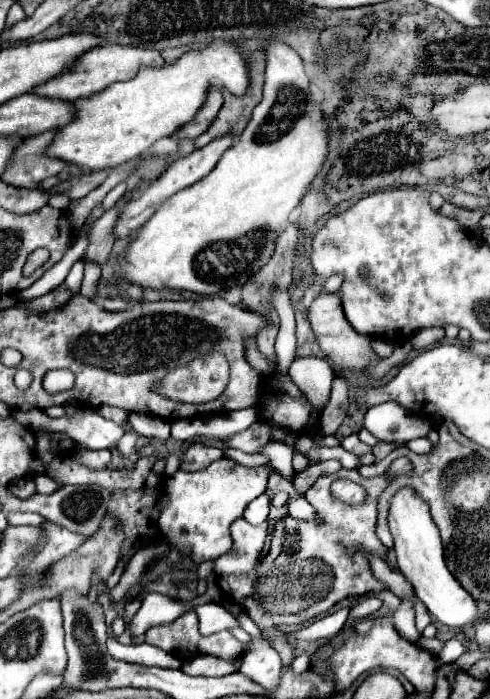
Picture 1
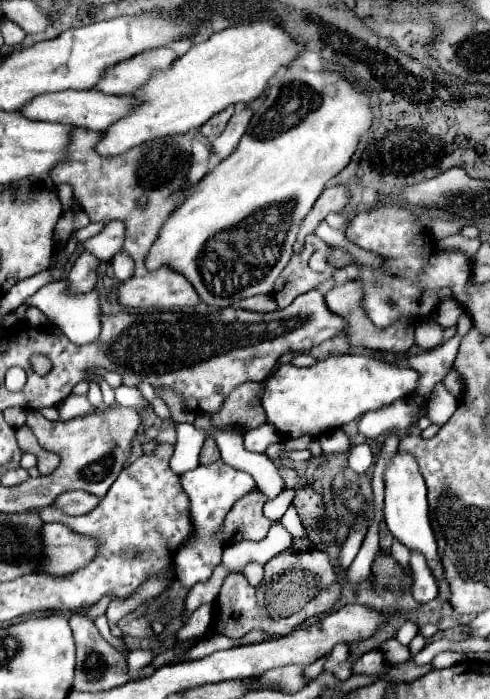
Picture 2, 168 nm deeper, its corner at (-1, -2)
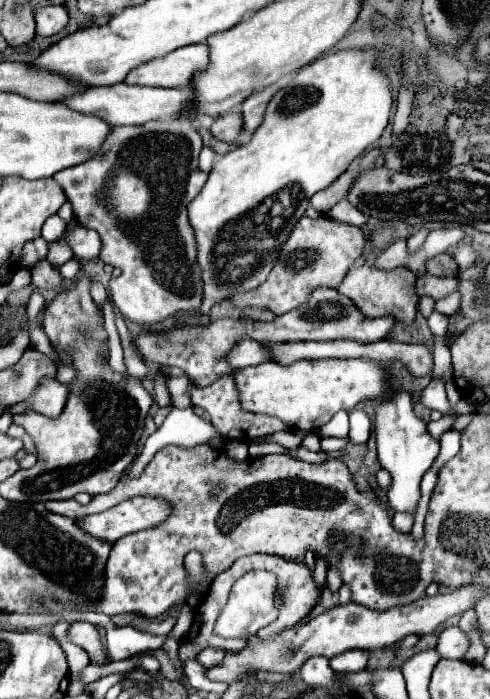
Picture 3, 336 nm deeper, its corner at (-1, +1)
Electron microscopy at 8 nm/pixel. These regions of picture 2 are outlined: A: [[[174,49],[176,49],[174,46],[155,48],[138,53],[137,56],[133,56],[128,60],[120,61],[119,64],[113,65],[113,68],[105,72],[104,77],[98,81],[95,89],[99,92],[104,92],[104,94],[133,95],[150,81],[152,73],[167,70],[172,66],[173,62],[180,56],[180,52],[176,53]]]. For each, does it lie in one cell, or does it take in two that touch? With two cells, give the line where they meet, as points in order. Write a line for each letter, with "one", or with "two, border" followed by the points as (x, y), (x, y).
A: one

